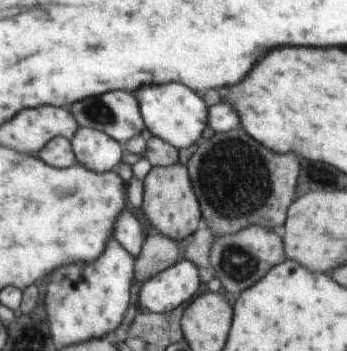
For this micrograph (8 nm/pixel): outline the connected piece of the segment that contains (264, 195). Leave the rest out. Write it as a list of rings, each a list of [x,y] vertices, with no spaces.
[[[239,127],[228,132],[216,132],[212,137],[197,143],[197,151],[193,153],[186,167],[202,211],[202,217],[217,237],[240,232],[249,226],[280,231],[286,220],[288,207],[295,199],[299,165],[300,159],[295,153],[269,151],[264,145],[255,141],[242,127]]]

